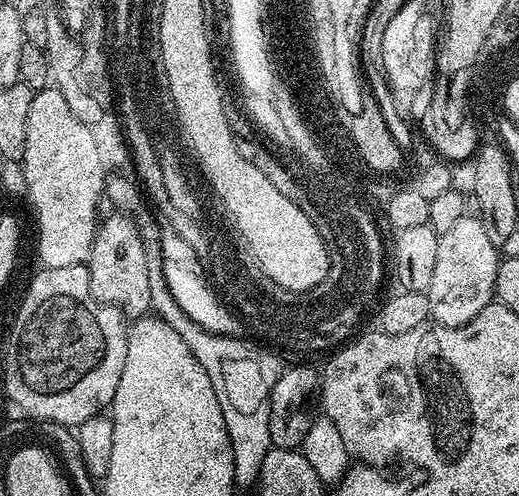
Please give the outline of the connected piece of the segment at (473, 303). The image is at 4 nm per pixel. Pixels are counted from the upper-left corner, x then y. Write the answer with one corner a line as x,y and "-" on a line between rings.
467,216
459,218
453,224
453,228
441,232
439,236
437,264
434,265
434,274
426,292
430,301
430,316
441,327
466,325
466,321
478,317
478,313
482,313
482,309
486,309
486,305
493,302
495,298
500,253
490,241
485,226
478,218

